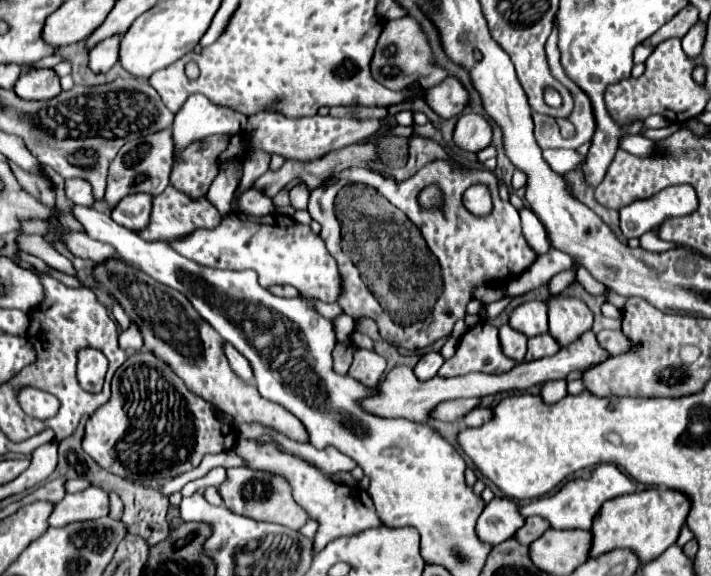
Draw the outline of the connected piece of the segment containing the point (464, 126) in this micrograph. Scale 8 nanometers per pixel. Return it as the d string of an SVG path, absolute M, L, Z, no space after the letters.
M462 114L456 122L452 140L458 148L462 148L466 152L480 152L490 144L492 128L478 114Z

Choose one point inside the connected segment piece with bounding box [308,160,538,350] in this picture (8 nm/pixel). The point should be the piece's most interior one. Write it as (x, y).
(473, 251)

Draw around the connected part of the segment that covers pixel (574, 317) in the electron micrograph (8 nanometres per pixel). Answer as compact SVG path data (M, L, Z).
M560 296L548 302L548 316L550 316L550 334L566 348L568 344L576 342L584 332L592 330L592 312L588 306L572 296Z

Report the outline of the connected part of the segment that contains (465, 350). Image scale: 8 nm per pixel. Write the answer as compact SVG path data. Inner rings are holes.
M478 322L468 330L456 348L456 354L442 364L438 376L464 376L468 372L504 374L514 368L514 360L502 354L498 342L498 328L490 322Z

